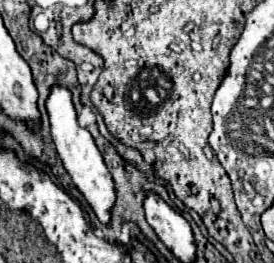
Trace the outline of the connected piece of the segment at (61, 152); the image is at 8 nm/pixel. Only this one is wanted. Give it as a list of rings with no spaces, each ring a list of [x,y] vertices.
[[[54,86],[48,100],[46,100],[46,110],[48,110],[48,116],[50,116],[50,128],[52,128],[56,152],[60,156],[66,172],[70,174],[74,186],[84,194],[86,202],[92,206],[98,220],[108,226],[110,220],[112,220],[112,208],[114,208],[114,202],[116,202],[114,180],[112,180],[112,174],[108,172],[106,164],[102,160],[100,150],[94,144],[94,138],[90,136],[90,132],[86,128],[82,128],[76,122],[76,112],[74,112],[74,104],[72,104],[68,88]]]

